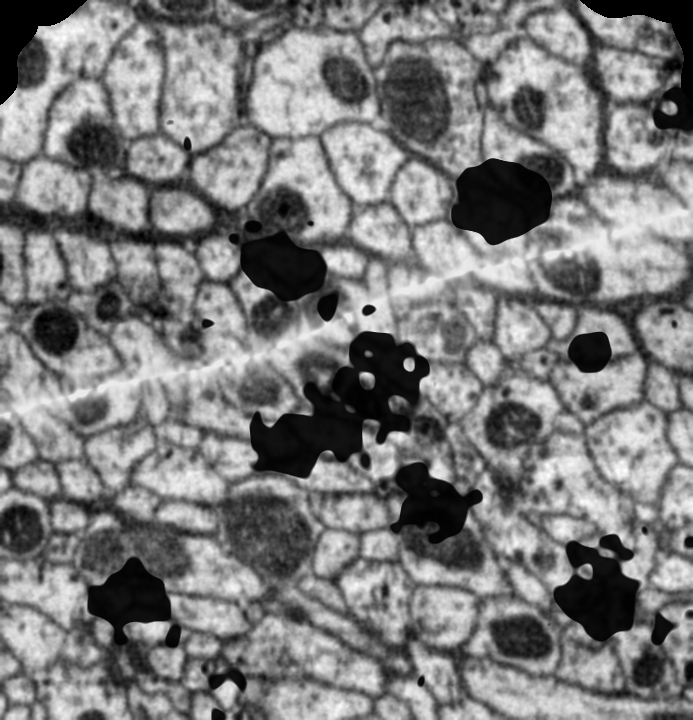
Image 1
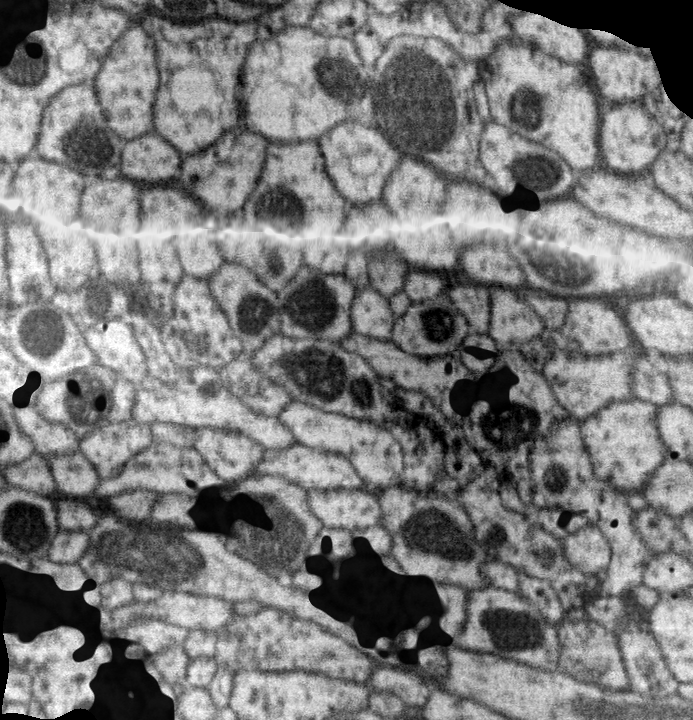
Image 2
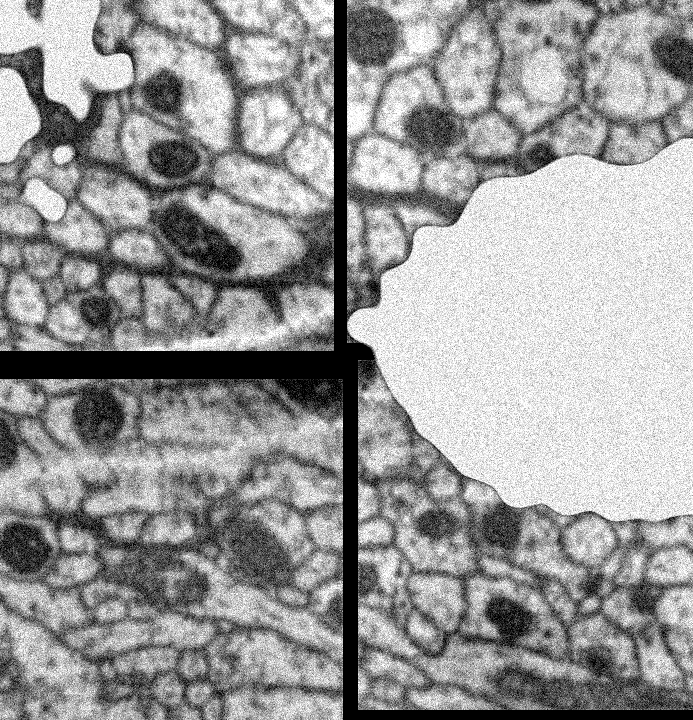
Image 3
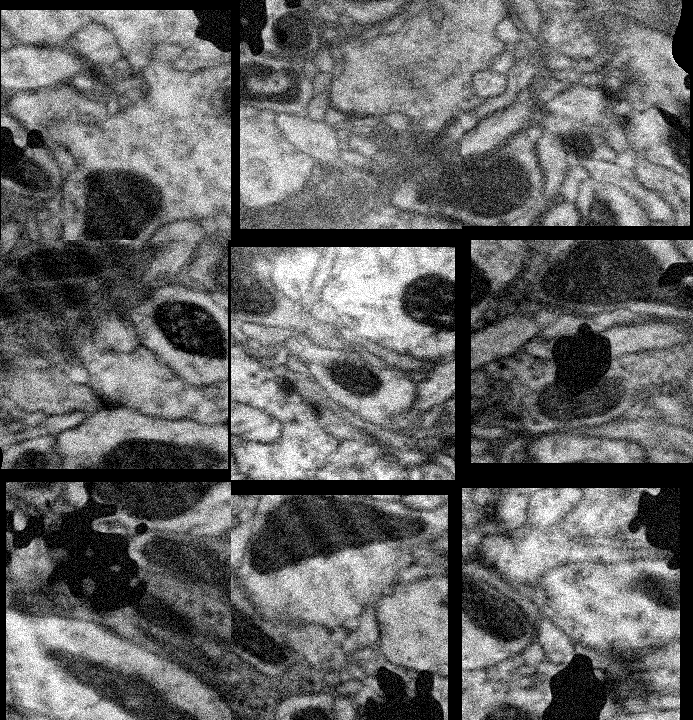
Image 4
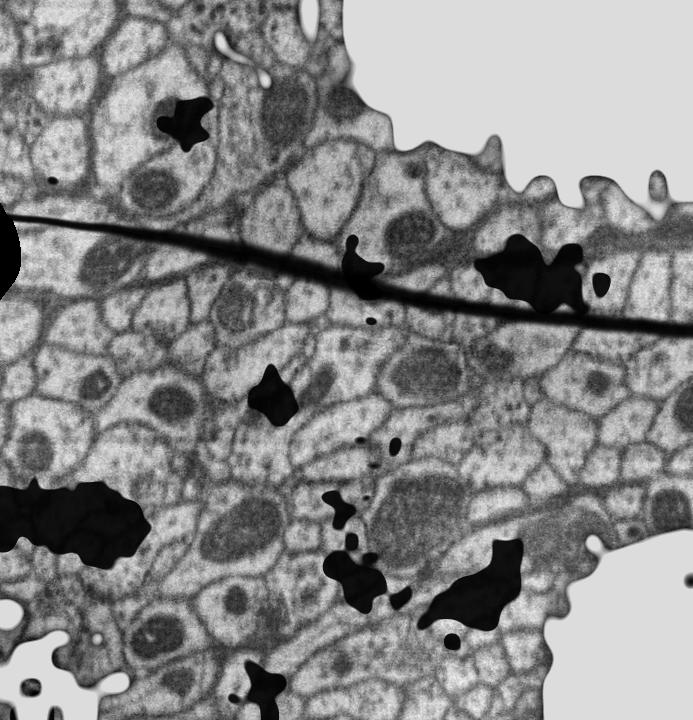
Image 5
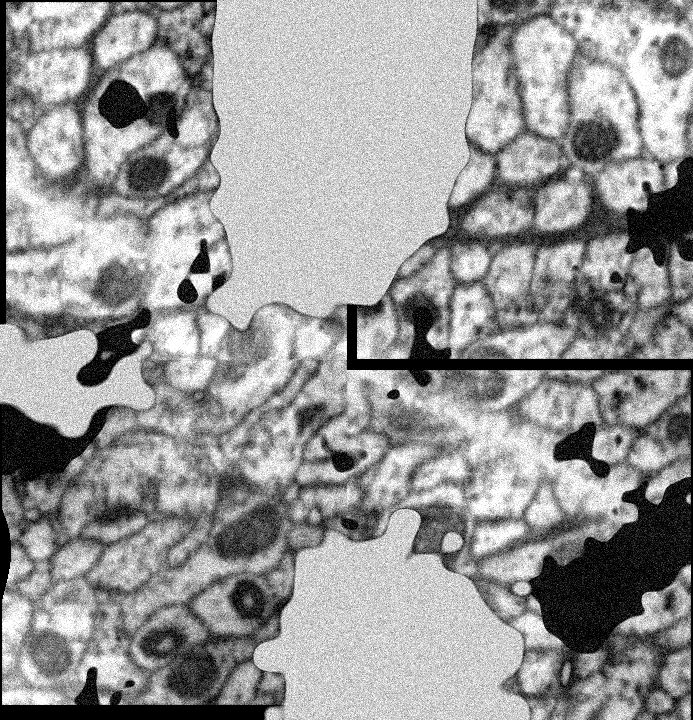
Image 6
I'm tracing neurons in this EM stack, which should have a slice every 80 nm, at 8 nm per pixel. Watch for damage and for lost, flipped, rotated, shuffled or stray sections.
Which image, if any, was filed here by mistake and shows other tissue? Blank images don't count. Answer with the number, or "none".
4

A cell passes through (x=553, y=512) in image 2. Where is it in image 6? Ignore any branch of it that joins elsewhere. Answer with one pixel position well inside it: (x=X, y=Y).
(x=108, y=531)

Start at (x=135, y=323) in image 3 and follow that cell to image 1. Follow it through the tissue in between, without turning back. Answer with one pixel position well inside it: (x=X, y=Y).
(x=484, y=360)

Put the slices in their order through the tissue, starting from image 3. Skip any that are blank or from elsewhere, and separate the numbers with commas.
3, 2, 1, 5, 6

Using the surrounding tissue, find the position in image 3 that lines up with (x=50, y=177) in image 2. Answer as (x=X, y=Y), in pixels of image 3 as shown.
(x=398, y=157)

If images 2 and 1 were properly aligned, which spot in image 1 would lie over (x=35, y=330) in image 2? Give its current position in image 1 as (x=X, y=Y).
(x=49, y=329)

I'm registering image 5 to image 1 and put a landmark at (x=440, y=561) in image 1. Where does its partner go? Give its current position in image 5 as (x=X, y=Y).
(x=246, y=551)

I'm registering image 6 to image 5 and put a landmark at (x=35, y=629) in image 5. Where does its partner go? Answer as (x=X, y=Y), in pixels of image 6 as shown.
(x=46, y=626)

